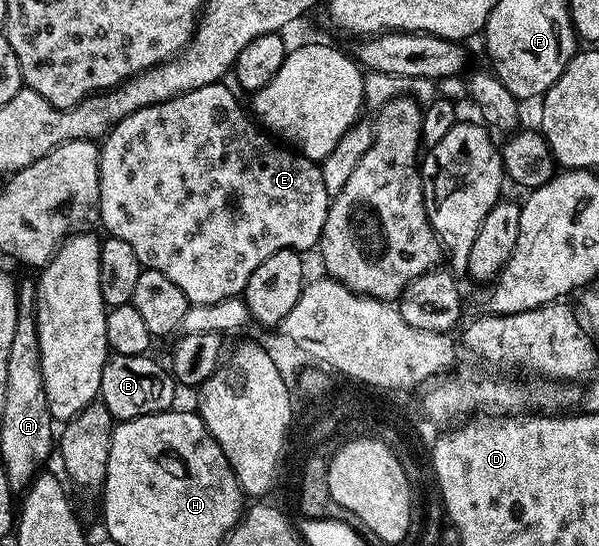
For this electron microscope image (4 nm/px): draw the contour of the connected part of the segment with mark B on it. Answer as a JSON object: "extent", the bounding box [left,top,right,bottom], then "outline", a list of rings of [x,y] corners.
{"extent":[99,354,179,421],"outline":[[[113,354],[106,360],[99,400],[107,406],[114,421],[134,420],[156,412],[168,412],[174,407],[173,399],[177,396],[179,385],[174,380],[172,371],[151,357],[149,354],[143,356]]]}

